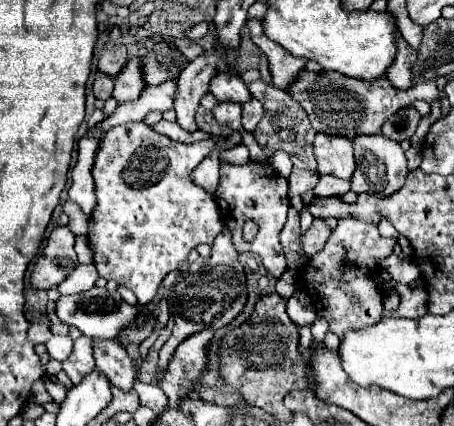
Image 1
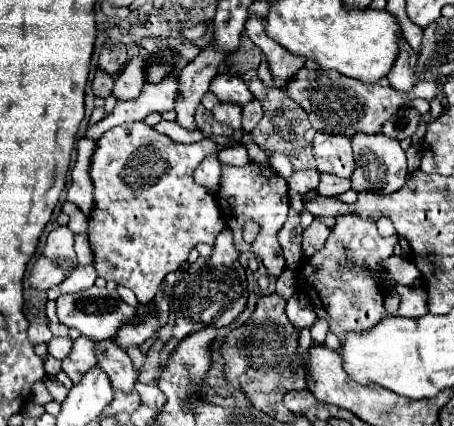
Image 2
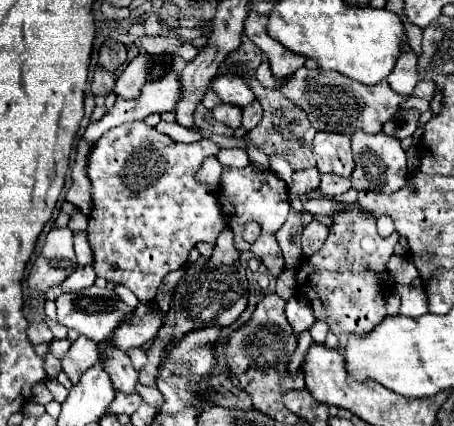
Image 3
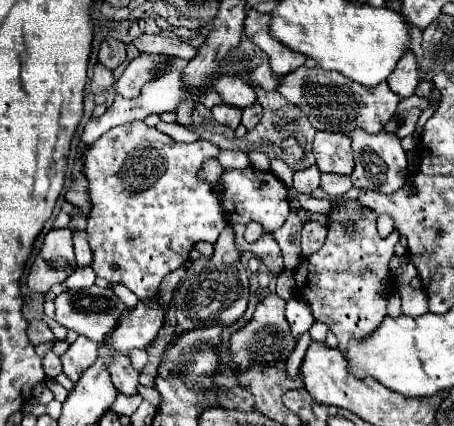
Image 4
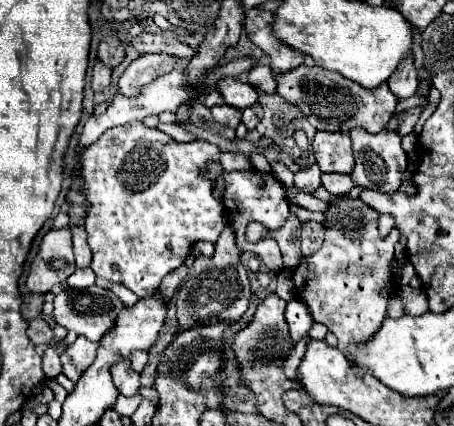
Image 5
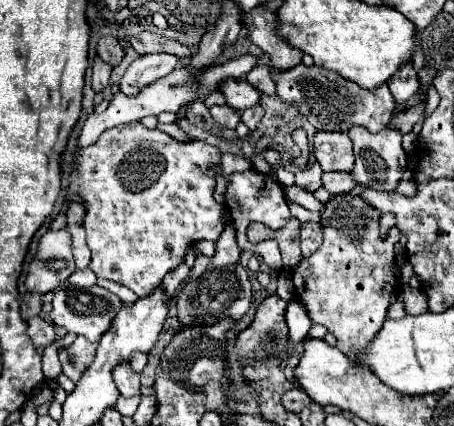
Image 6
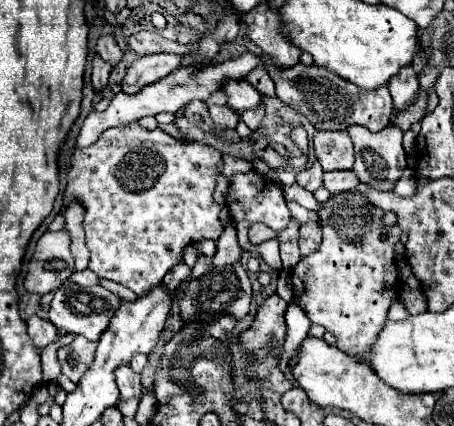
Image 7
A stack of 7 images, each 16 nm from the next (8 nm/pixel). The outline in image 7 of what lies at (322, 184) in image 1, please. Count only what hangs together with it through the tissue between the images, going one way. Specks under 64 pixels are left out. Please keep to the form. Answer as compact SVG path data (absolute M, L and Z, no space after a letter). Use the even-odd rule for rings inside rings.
M332 170L324 174L324 186L332 194L354 190L358 184L360 180L356 180L356 174L352 170Z

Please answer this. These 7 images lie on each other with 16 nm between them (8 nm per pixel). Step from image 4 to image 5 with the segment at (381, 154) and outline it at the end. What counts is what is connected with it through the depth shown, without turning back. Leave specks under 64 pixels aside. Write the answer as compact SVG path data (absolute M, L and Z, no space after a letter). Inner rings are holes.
M352 128L352 148L354 148L354 158L356 166L352 170L352 180L356 186L364 188L374 188L380 192L394 192L398 190L400 182L404 180L406 172L406 152L402 150L402 136L394 130L382 130L378 134L364 132L364 128Z

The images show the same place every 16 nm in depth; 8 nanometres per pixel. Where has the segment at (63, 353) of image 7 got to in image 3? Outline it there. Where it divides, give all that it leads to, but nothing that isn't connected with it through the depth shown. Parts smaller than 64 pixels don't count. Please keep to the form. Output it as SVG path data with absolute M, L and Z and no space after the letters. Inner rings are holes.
M78 336L78 340L70 346L66 356L62 358L62 370L66 376L76 384L80 376L96 362L98 358L98 344L88 340L86 336Z

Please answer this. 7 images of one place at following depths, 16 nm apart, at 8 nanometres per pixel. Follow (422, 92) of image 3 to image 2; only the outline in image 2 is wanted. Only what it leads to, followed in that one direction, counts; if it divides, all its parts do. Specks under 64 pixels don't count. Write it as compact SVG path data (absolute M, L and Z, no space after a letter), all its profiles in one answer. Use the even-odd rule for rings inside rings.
M300 68L282 90L290 100L300 104L308 112L314 130L344 136L354 136L354 132L378 134L382 130L382 124L392 114L396 114L396 110L404 102L408 102L410 98L424 98L430 102L438 94L436 82L418 82L416 88L410 92L410 96L400 96L400 92L390 88L386 78L380 80L380 84L362 84L358 80L342 76L340 72L308 70L308 68Z

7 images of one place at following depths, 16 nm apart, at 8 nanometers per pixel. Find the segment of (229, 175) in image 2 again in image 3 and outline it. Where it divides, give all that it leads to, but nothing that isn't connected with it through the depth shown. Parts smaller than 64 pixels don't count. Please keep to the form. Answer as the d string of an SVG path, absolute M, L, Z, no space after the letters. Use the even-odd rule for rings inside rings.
M250 164L246 168L224 168L222 170L222 176L220 176L220 186L222 188L218 192L218 200L220 200L220 206L222 206L222 214L224 214L226 224L234 230L236 248L240 252L246 252L248 250L248 242L244 242L244 238L242 238L244 224L250 222L250 220L258 222L262 226L262 234L250 246L250 252L254 252L256 258L262 260L262 264L270 270L270 274L278 276L284 270L284 260L282 260L280 246L278 246L278 242L274 238L274 232L286 222L286 216L290 212L288 188L286 188L284 180L280 180L272 170L258 170L256 166Z

